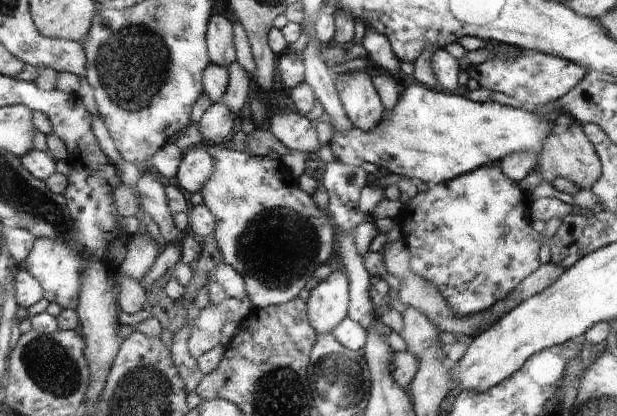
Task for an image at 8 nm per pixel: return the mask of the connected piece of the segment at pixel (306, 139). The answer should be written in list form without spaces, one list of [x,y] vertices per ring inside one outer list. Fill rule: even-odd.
[[[301,113],[275,114],[269,126],[269,136],[277,138],[291,151],[299,150],[309,156],[321,148],[315,124]]]

